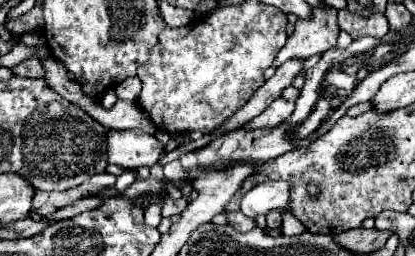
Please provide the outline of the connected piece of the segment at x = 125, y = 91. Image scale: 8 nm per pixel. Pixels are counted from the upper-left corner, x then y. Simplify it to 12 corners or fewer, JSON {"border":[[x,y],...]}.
{"border":[[129,77],[115,87],[119,99],[135,101],[141,91],[139,77]]}

